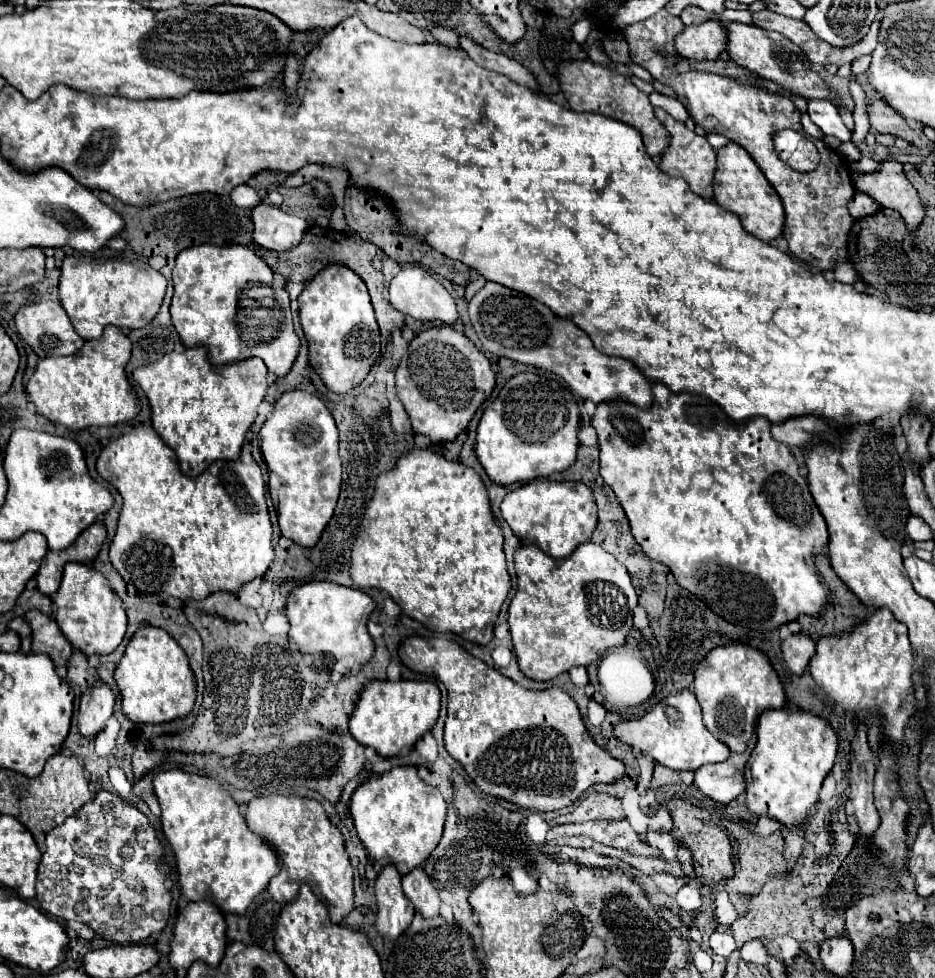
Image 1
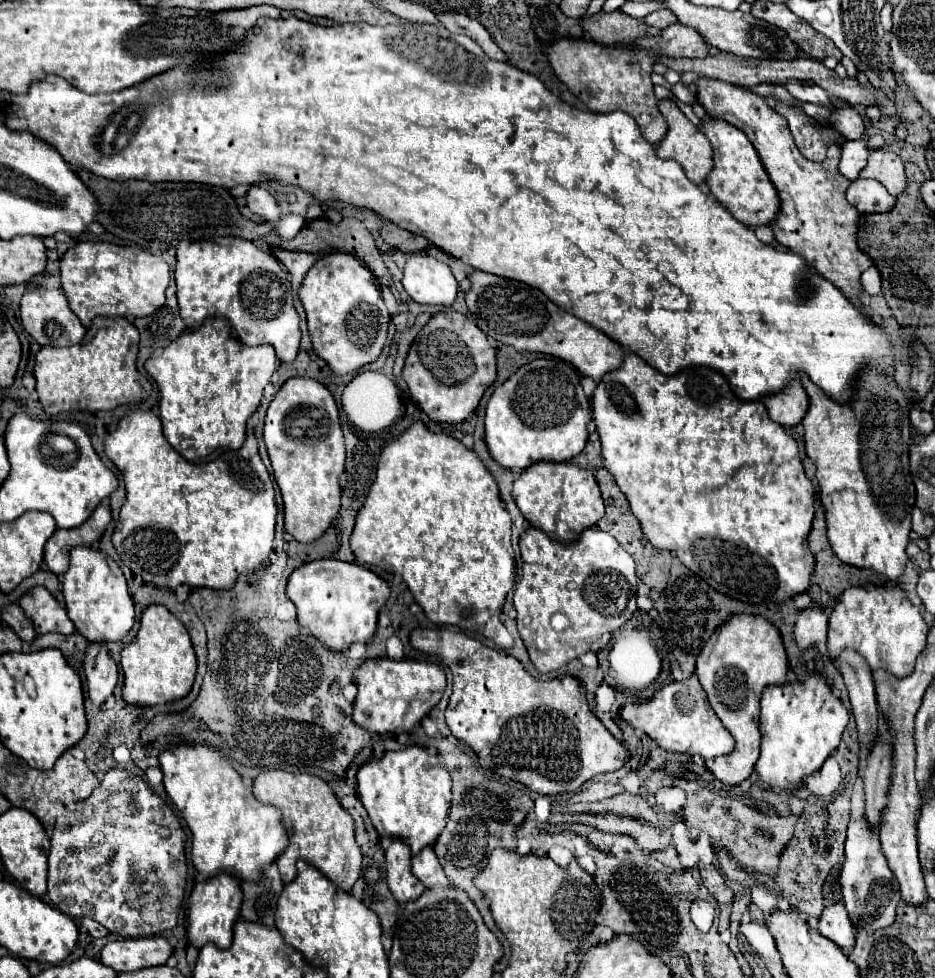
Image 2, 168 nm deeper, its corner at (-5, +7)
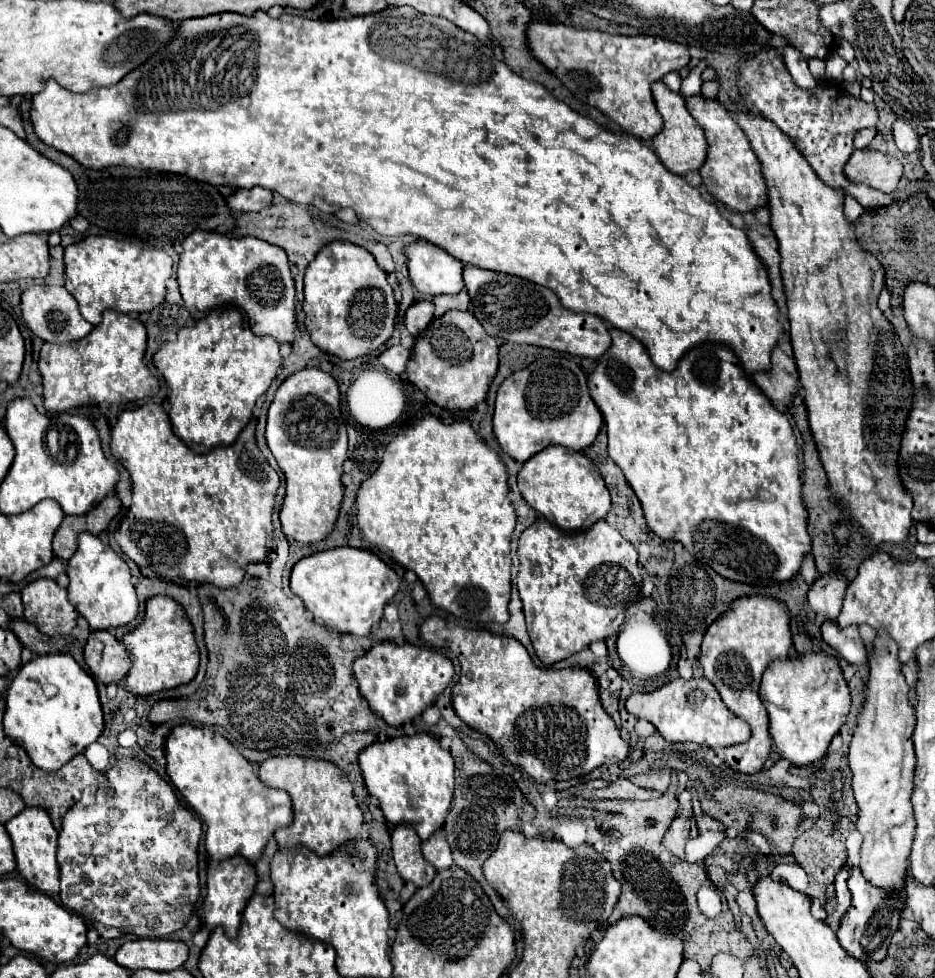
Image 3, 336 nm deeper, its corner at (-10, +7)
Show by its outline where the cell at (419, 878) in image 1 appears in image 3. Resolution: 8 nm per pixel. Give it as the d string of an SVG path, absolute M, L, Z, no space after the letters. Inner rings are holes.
M443 829L435 831L427 841L423 841L423 857L439 871L439 869L449 869L453 865L451 859L451 849L445 839Z

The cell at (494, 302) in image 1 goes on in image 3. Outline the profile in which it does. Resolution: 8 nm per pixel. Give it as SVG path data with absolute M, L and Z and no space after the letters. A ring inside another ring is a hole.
M471 265L463 269L463 279L471 295L471 311L491 337L499 337L511 343L549 347L589 359L599 359L611 345L609 329L601 317L565 309L557 295L547 287L535 285L515 275L485 271Z

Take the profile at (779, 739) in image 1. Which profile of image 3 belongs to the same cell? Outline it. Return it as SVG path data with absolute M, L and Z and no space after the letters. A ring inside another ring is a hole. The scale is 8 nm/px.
M821 651L797 655L795 659L787 657L787 659L771 661L771 665L763 673L759 695L769 713L769 731L775 741L775 747L779 755L785 757L793 765L809 765L809 763L819 761L825 755L833 735L837 735L841 725L845 723L849 705L851 705L849 687L847 687L847 681L843 679L837 657L821 653Z

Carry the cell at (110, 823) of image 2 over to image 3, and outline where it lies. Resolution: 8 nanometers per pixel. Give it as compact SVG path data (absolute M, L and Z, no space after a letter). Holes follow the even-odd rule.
M121 757L107 773L107 787L105 791L99 791L93 799L91 805L81 807L79 803L75 803L63 817L63 827L59 831L59 849L57 849L57 861L61 867L61 903L71 909L73 913L79 913L83 919L91 919L91 921L99 921L107 927L117 927L123 933L133 933L137 937L163 937L169 933L179 931L181 927L185 927L185 923L191 917L191 911L201 895L201 887L199 887L199 875L197 875L197 849L199 849L199 841L203 835L203 825L201 819L191 813L185 805L179 803L173 787L161 779L147 763L135 759L135 757Z

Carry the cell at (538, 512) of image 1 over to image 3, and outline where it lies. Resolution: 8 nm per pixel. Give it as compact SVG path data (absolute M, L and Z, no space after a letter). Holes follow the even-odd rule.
M551 445L535 453L527 463L523 463L517 483L523 499L563 531L589 529L595 521L605 519L611 507L609 491L595 463L581 451L567 447Z

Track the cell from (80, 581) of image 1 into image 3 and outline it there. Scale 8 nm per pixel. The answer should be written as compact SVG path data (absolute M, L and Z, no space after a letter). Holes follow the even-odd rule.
M79 533L79 547L75 555L69 559L67 567L69 575L69 601L75 609L89 621L93 631L111 629L119 625L127 625L137 617L137 595L131 583L129 565L97 535L93 533Z

